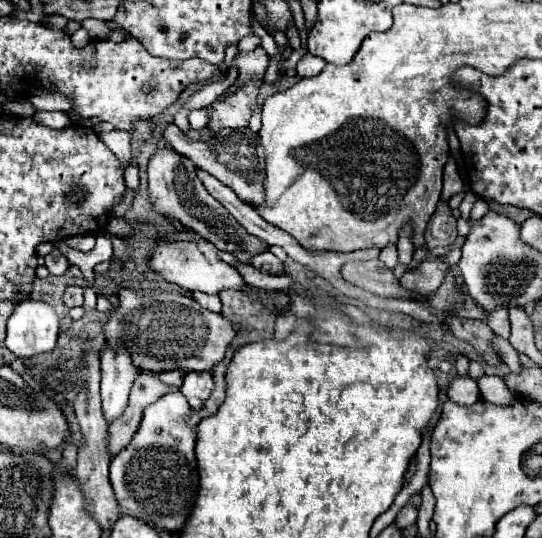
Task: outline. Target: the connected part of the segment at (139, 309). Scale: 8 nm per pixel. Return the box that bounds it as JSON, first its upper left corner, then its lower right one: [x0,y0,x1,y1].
[103,289,235,371]

